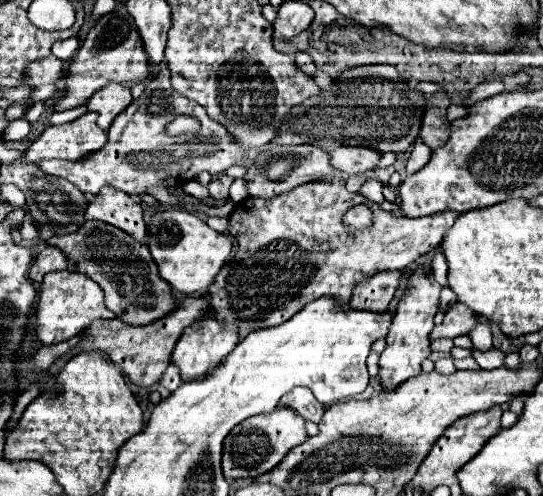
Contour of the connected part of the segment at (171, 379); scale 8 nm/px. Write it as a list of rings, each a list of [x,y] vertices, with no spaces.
[[[170,364],[170,366],[166,368],[166,372],[164,372],[160,384],[166,386],[166,388],[172,392],[172,390],[176,390],[176,388],[180,386],[180,382],[182,382],[182,380],[180,380],[180,370],[178,370],[178,366]]]

